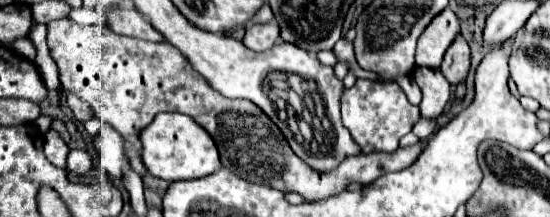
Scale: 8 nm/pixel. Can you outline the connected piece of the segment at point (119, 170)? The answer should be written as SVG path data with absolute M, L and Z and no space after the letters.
M103 124L101 134L95 138L95 150L97 150L99 162L113 178L121 178L125 166L129 166L129 162L125 162L123 142L125 138L109 124Z

